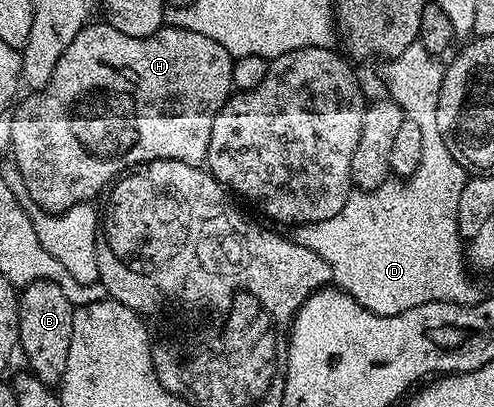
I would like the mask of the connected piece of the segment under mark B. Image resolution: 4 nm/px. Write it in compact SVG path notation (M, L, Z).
M34 281L22 286L19 298L19 344L27 352L26 368L41 383L58 386L65 375L65 359L73 343L73 315L76 306L65 299L61 287L52 281Z

